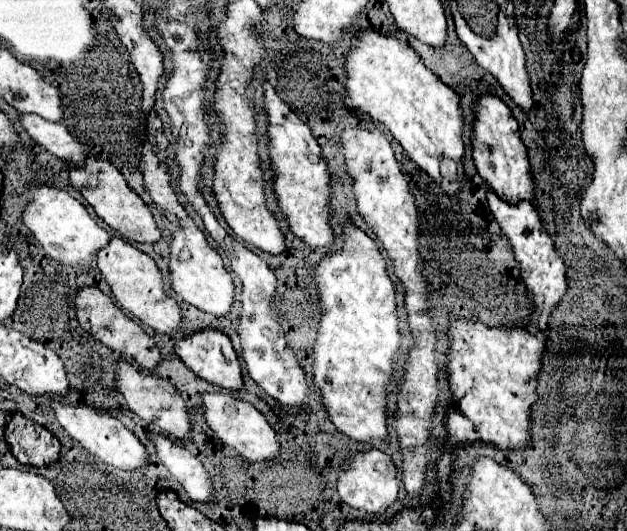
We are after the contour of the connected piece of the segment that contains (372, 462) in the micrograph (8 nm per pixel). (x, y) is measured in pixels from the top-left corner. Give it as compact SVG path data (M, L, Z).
M370 449L366 453L356 453L352 457L352 463L346 469L342 469L338 479L338 493L344 503L348 503L358 511L384 515L398 501L398 485L400 485L400 479L392 459L378 449Z

